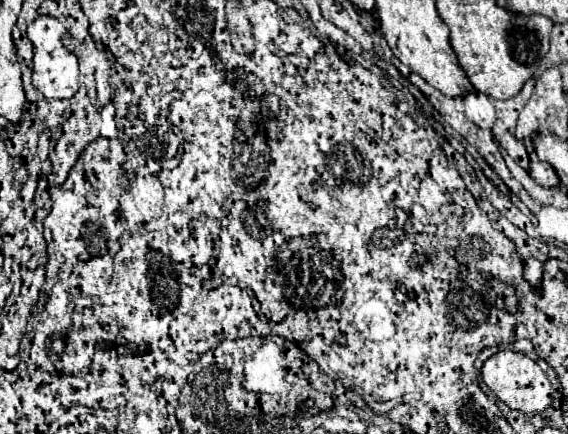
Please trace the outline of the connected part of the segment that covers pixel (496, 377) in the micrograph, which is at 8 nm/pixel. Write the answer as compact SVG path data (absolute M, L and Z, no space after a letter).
M500 350L482 364L480 372L482 372L484 384L498 396L498 400L502 400L512 410L518 410L524 414L534 414L534 412L540 414L550 406L552 386L546 374L542 372L542 368L526 354L520 354L514 350Z

